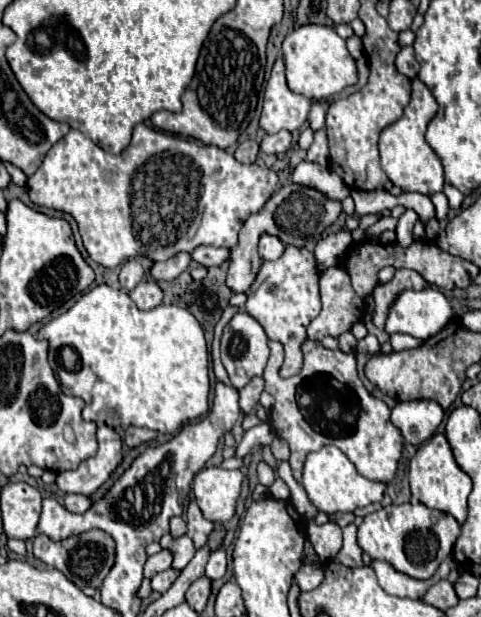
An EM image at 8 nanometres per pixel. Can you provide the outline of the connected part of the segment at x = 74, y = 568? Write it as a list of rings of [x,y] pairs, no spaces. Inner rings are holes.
[[[89,529],[89,531],[85,531],[85,535],[73,535],[73,537],[67,537],[65,541],[53,541],[53,539],[45,537],[43,533],[39,533],[33,541],[33,555],[39,561],[59,569],[79,589],[85,589],[85,587],[99,589],[103,579],[107,577],[107,573],[113,569],[115,541],[101,529]]]

